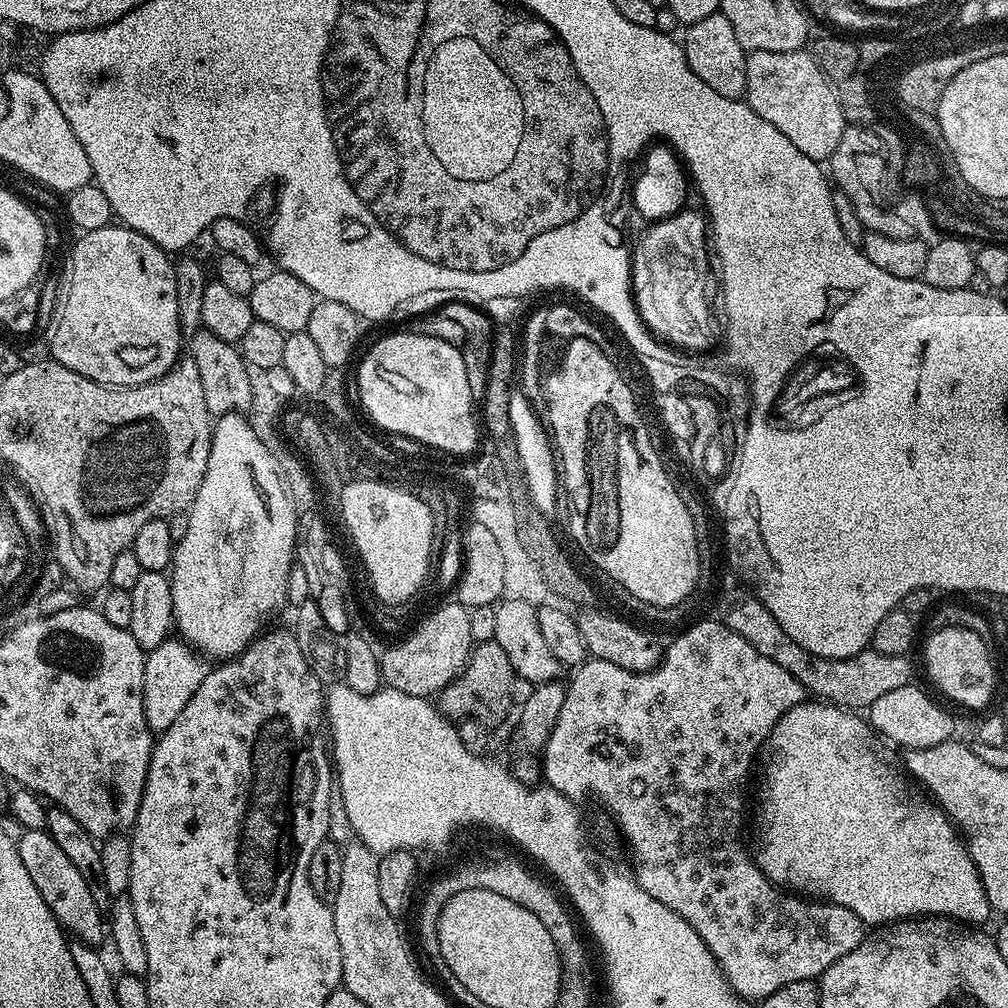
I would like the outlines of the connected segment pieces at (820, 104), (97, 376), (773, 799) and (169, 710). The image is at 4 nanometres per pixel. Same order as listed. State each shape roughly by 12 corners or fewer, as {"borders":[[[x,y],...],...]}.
{"borders":[[[808,50],[750,52],[746,102],[827,161],[846,127]],[[127,226],[79,238],[51,359],[129,388],[182,355],[176,269]],[[863,715],[766,741],[756,864],[868,926],[990,905]],[[169,638],[144,657],[148,729],[165,732],[210,664]]]}

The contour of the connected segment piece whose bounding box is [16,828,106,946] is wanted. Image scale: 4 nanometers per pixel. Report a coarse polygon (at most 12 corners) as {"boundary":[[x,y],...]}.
{"boundary":[[44,828],[16,840],[42,902],[86,944],[105,943],[105,913],[78,866]]}

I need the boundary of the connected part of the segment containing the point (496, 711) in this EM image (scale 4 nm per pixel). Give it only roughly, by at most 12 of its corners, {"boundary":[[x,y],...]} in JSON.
{"boundary":[[495,639],[438,693],[453,722],[500,724],[516,671]]}

